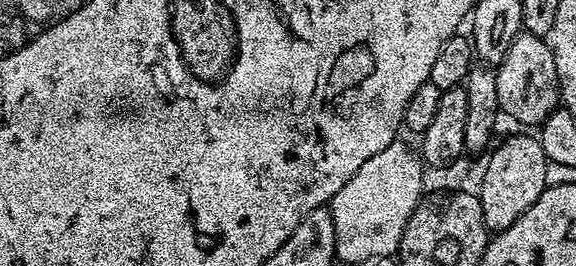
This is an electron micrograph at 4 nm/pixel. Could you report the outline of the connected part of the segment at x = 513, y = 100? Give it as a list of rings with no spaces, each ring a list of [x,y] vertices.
[[[521,32],[513,40],[505,60],[494,71],[496,76],[497,100],[500,111],[511,117],[513,121],[520,122],[523,128],[538,128],[554,110],[560,109],[559,77],[557,64],[553,64],[553,52],[547,38],[538,38],[532,34]]]

